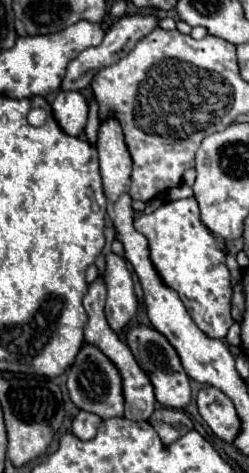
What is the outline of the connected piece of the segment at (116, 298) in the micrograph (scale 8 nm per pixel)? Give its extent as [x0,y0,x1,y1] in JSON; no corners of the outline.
[103,255,137,333]

